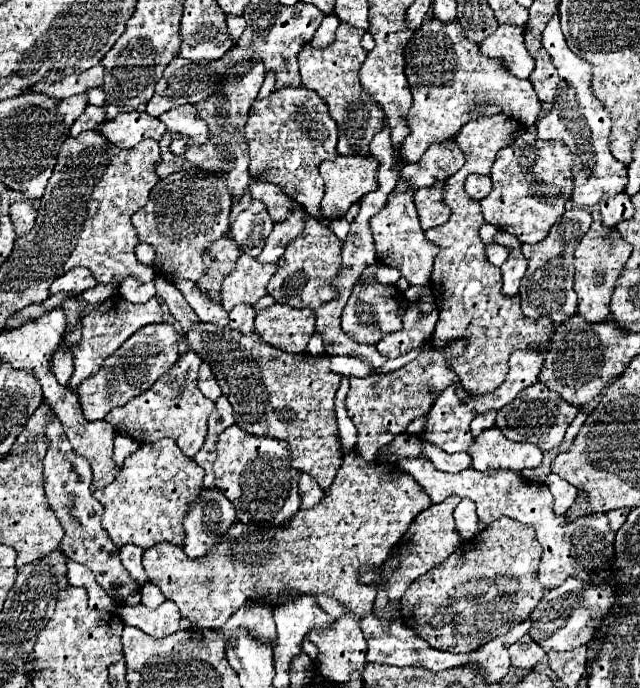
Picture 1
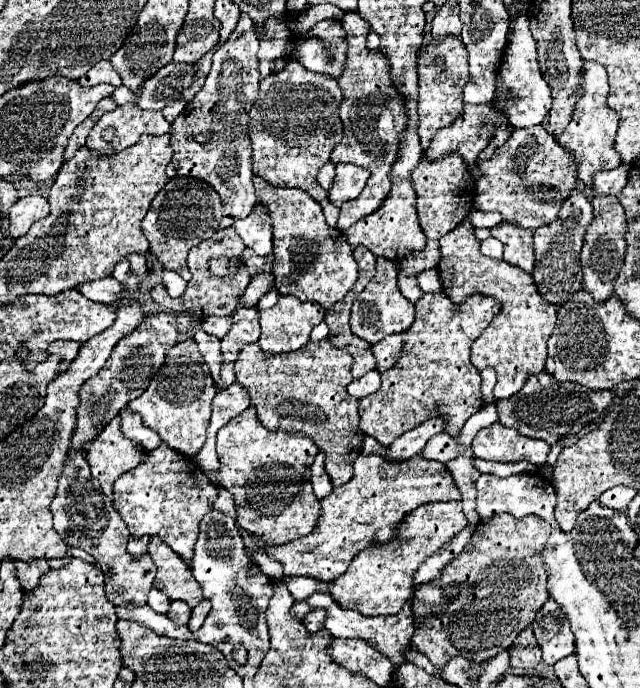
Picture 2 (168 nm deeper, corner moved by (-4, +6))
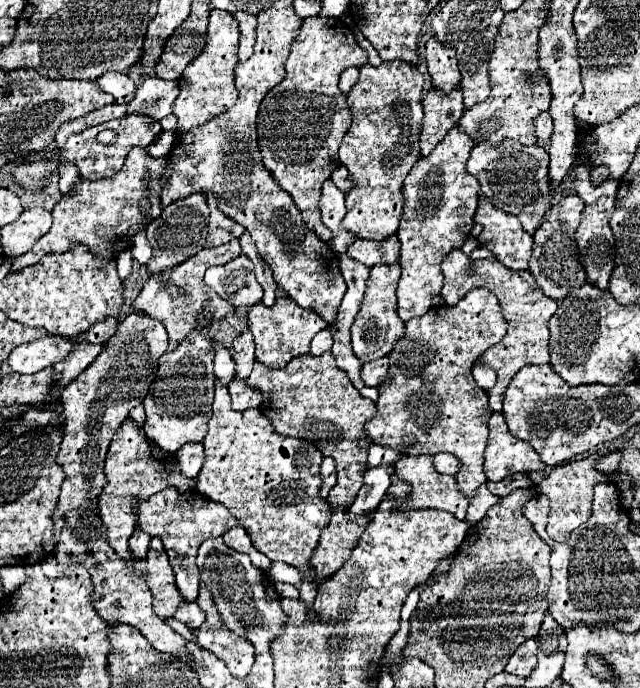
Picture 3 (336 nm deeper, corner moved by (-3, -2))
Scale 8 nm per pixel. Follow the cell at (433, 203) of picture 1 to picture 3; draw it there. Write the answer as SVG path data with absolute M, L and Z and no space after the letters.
M454 126L442 144L438 144L430 156L420 158L416 166L410 170L410 174L404 180L404 214L398 228L398 240L400 240L400 266L402 276L398 284L398 316L406 322L414 316L422 316L432 308L432 298L440 294L442 288L442 260L452 252L458 250L464 240L468 238L472 224L474 224L474 212L478 206L478 180L466 172L466 162L470 158L470 150L474 146L474 138L468 136L462 128Z

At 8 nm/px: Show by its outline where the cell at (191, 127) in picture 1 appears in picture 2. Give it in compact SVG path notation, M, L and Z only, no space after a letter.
M175 100L175 102L169 102L161 112L163 112L163 116L169 120L169 122L173 122L175 120L175 116L177 114L181 114L181 110L187 106L187 102L181 102L181 100Z

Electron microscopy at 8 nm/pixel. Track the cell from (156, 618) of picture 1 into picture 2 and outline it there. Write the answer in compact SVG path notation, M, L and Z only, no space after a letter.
M181 600L171 602L171 608L167 612L167 618L171 618L177 624L187 624L189 622L189 616L191 616L191 608L185 602L181 602Z

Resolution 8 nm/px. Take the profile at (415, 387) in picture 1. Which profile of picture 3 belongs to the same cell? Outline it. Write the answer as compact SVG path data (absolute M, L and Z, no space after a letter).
M484 288L470 290L470 294L466 294L466 298L462 298L456 306L434 306L424 316L408 320L404 336L394 344L392 352L402 352L396 354L396 360L408 360L408 370L412 372L402 370L396 376L386 376L384 382L378 384L378 414L374 416L374 420L366 422L366 432L372 438L372 442L390 446L400 454L454 454L462 462L462 470L456 476L458 488L468 498L472 498L474 490L486 482L486 476L482 472L482 454L488 440L488 420L492 416L492 410L488 406L488 394L474 382L472 366L478 360L478 356L486 352L490 346L498 344L504 338L504 334L506 322L502 322L502 310L498 306L498 300Z

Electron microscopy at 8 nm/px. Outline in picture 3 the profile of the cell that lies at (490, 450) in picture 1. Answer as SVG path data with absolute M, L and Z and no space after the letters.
M492 414L490 436L484 452L484 474L490 482L500 482L508 474L544 470L546 464L538 458L530 444L514 438L502 414Z

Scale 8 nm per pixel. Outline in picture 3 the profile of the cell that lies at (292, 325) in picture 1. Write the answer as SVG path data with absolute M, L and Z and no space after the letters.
M276 298L274 306L264 306L262 302L260 304L254 304L250 310L248 310L248 316L246 316L246 324L248 324L248 330L252 332L254 336L254 344L256 344L256 360L266 364L266 366L276 366L276 368L282 368L286 366L292 358L296 356L302 356L302 354L308 354L310 352L310 342L312 338L322 330L326 328L328 324L314 312L306 310L306 308L300 308L296 302L292 302L290 298Z

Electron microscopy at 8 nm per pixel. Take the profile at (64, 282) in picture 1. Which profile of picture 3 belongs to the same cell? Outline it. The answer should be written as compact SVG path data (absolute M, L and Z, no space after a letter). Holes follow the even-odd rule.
M238 240L226 244L226 246L218 246L218 248L204 248L200 250L194 258L188 258L186 262L182 262L180 266L174 266L172 270L163 272L162 274L154 274L150 276L144 283L144 288L136 298L134 302L134 308L136 310L144 310L148 316L152 318L158 318L166 330L168 330L168 336L172 340L184 340L190 330L198 328L200 326L200 320L198 320L198 314L206 308L208 314L212 314L210 320L220 320L224 318L228 312L232 312L234 308L222 300L222 298L216 298L216 294L212 294L212 288L206 286L204 282L204 272L206 268L210 266L216 266L216 264L228 264L230 260L238 258L242 252L240 252L240 244ZM167 282L173 282L174 286L180 288L180 294L178 296L172 296L167 291Z

